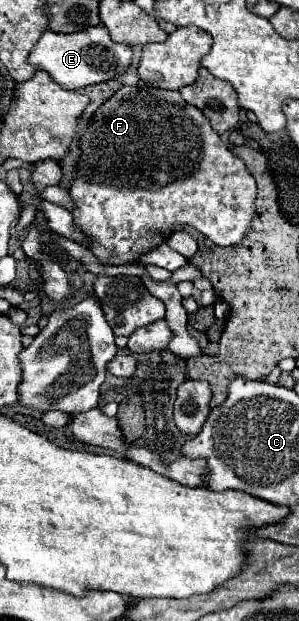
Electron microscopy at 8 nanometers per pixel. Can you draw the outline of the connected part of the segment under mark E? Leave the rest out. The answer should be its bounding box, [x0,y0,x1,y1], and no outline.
[29,26,133,90]

